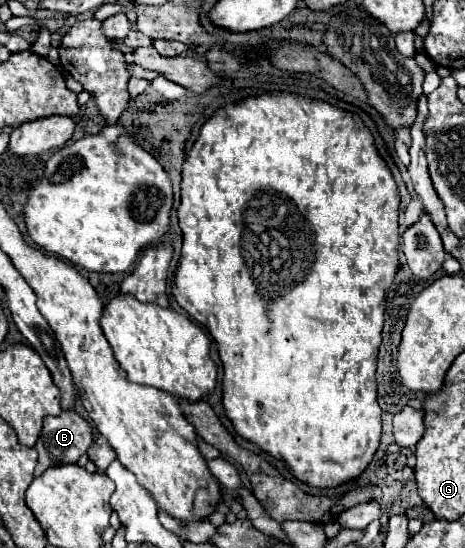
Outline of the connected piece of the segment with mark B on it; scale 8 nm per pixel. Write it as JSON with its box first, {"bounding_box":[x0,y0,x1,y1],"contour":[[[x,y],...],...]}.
{"bounding_box":[35,411,93,477],"contour":[[[63,411],[57,417],[47,415],[39,441],[35,443],[35,449],[39,451],[35,477],[53,465],[75,463],[91,443],[93,427],[77,411]]]}

